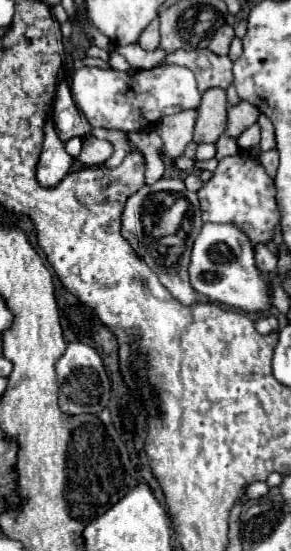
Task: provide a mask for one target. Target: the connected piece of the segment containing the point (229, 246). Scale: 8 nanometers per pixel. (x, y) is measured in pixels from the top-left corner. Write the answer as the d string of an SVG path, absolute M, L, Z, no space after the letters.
M205 223L191 251L189 277L195 291L211 301L243 309L247 313L263 313L271 309L269 275L263 275L255 263L255 249L249 237L233 223Z

